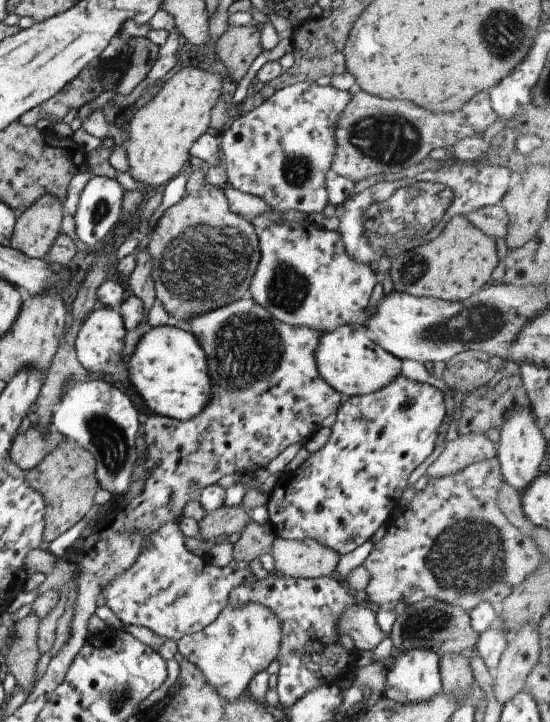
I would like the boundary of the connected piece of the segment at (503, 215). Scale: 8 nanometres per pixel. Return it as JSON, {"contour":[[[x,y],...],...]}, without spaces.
{"contour":[[[501,203],[480,208],[480,210],[467,215],[467,218],[477,229],[493,239],[504,239],[508,236],[508,222],[510,220]]]}

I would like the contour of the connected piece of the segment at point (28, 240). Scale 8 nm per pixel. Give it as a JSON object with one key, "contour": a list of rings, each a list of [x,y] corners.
{"contour":[[[44,194],[17,215],[10,247],[22,250],[30,258],[44,259],[60,234],[65,215],[64,202],[52,194]]]}

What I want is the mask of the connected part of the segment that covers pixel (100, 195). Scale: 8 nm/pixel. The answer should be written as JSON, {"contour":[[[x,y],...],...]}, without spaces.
{"contour":[[[93,176],[86,183],[74,214],[76,234],[93,248],[116,225],[126,189],[119,177]]]}

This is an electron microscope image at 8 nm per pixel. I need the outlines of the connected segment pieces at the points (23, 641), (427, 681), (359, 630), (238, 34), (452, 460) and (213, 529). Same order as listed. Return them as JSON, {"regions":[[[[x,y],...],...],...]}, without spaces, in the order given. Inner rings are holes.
{"regions":[[[[33,612],[26,618],[17,620],[14,629],[14,642],[5,651],[8,673],[17,680],[24,692],[31,692],[37,683],[37,670],[41,654],[38,646],[40,618]]],[[[428,647],[400,652],[388,666],[384,696],[400,703],[428,702],[443,690],[440,656]]],[[[358,604],[350,606],[338,618],[339,636],[350,636],[355,644],[355,650],[374,650],[386,637],[378,626],[376,616],[377,613],[370,608]]],[[[230,25],[225,35],[214,44],[217,58],[226,66],[228,76],[237,83],[264,50],[260,31],[255,26]]],[[[469,433],[447,442],[442,453],[427,469],[429,478],[444,478],[476,462],[497,458],[497,444],[485,434]]],[[[242,503],[234,507],[222,507],[214,512],[206,513],[198,528],[202,539],[219,541],[228,538],[234,532],[244,530],[251,522],[251,511],[246,510]]]]}

